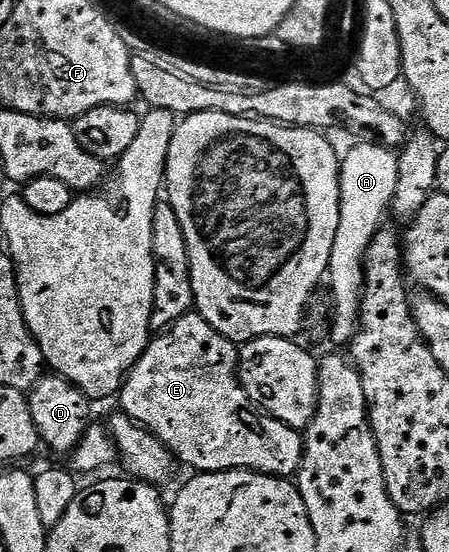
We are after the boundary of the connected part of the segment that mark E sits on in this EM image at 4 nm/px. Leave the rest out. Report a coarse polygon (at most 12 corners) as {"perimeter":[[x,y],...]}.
{"perimeter":[[188,312],[120,411],[197,472],[289,478],[302,433],[241,387],[239,348]]}

